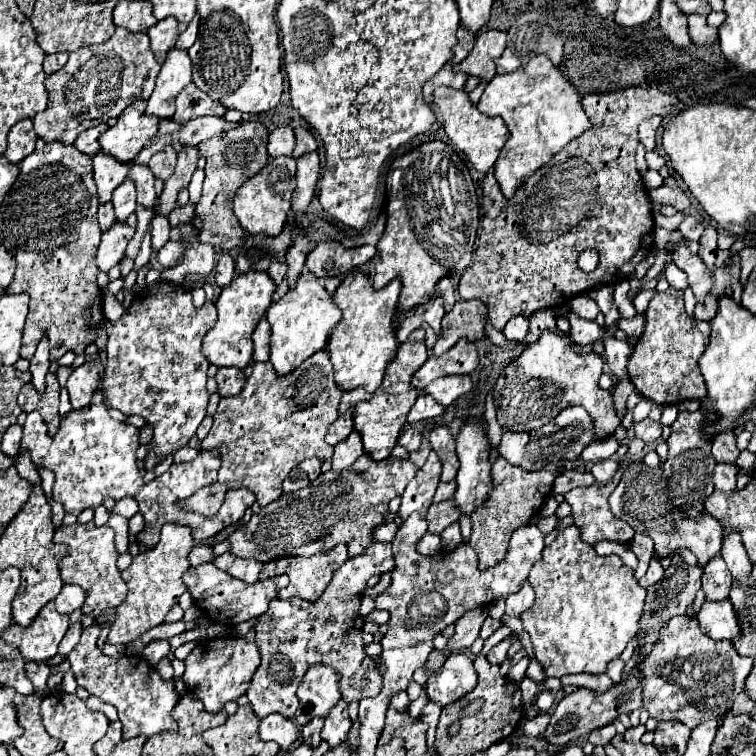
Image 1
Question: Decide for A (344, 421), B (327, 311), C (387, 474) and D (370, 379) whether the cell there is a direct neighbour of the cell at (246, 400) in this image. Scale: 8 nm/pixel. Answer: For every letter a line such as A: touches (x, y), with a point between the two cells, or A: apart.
A: touches (327, 432)
B: touches (297, 366)
C: touches (272, 501)
D: touches (332, 371)

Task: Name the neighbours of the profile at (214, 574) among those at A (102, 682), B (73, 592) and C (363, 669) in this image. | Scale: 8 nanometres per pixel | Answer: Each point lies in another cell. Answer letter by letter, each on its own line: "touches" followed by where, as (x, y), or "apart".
A: apart
B: apart
C: touches (266, 609)

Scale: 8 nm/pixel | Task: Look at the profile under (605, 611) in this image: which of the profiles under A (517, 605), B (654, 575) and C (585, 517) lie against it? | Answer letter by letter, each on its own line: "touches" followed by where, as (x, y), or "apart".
A: touches (534, 597)
B: touches (640, 585)
C: touches (580, 536)

